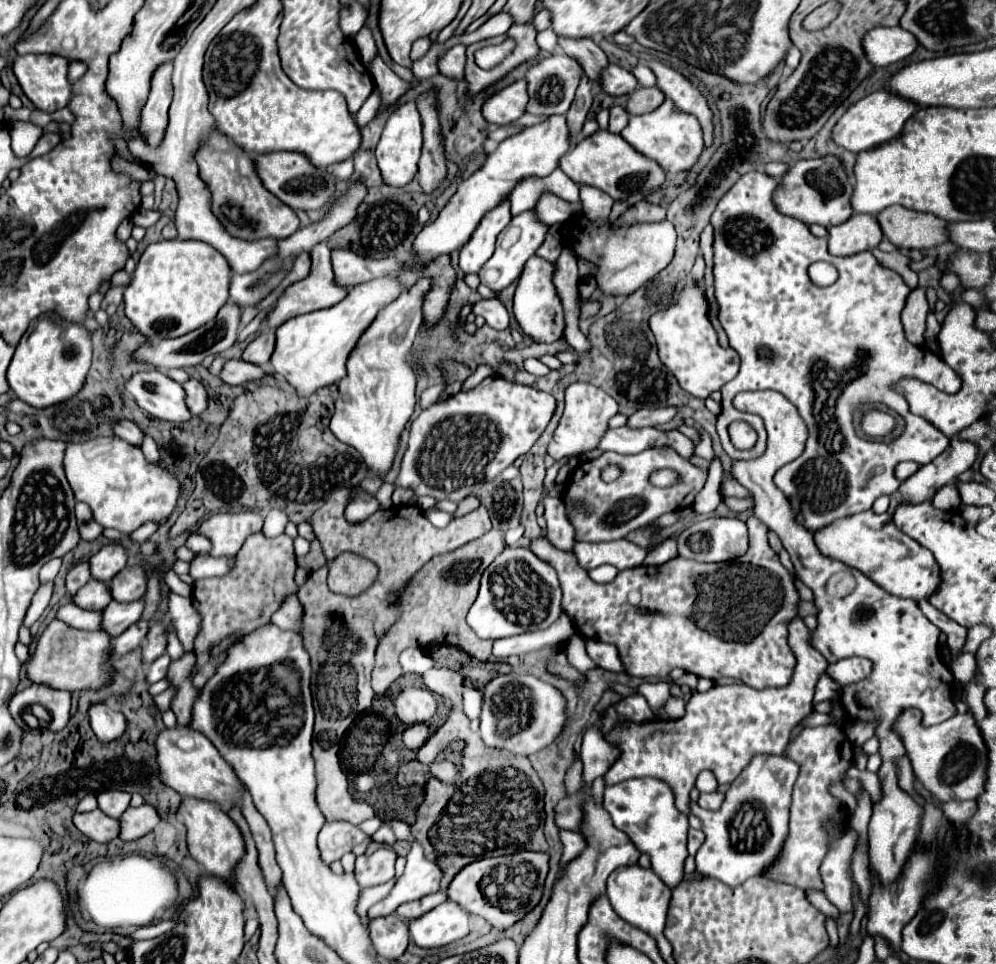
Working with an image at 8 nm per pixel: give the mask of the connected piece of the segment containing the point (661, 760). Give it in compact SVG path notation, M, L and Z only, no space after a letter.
M800 617L790 621L788 631L790 631L788 645L796 657L796 667L794 667L792 679L786 687L778 687L778 689L770 687L770 689L758 691L758 689L752 689L746 685L714 685L706 693L694 691L690 701L686 703L686 715L680 719L674 719L674 721L656 721L654 719L654 721L644 721L644 723L618 721L614 725L614 729L604 735L604 739L608 743L618 745L618 749L620 749L620 757L612 763L612 767L604 775L604 785L606 787L616 785L616 783L622 783L632 777L660 777L666 783L670 783L670 787L674 789L676 799L678 799L678 809L682 813L690 815L690 791L696 787L696 777L700 771L706 771L706 769L712 771L718 783L732 783L742 773L742 769L748 767L748 763L752 761L754 755L764 755L764 753L782 755L788 745L792 727L796 727L806 715L810 715L814 687L828 667L828 661L816 649L810 649L810 645L808 645L810 629L804 625L804 621Z

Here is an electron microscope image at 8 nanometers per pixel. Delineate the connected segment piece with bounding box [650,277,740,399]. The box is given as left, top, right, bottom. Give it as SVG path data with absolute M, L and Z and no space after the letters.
M692 277L686 279L674 305L664 307L650 317L650 331L654 333L660 361L674 373L680 387L694 397L706 399L728 383L740 369L738 353L734 353L734 349L722 349L718 343L718 335L708 319L704 283L696 283Z

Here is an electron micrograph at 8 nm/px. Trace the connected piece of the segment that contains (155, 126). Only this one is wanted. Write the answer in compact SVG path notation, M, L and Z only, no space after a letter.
M162 65L158 73L154 73L154 83L150 89L150 97L142 109L142 139L150 147L158 147L166 133L168 125L168 107L172 101L172 65Z

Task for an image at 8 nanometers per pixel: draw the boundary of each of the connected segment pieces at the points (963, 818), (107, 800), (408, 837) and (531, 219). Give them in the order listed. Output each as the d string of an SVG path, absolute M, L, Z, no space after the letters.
M951 800L939 805L946 817L959 823L966 823L977 810L977 803L975 800Z
M104 791L98 795L98 807L110 815L110 817L120 817L130 803L130 793L126 791Z
M392 821L392 827L394 827L394 833L400 835L402 841L410 841L412 849L406 857L408 859L406 869L404 869L402 877L396 881L390 895L368 909L370 919L390 915L390 913L396 911L398 905L402 905L406 901L414 901L414 899L420 899L424 895L438 891L442 875L444 875L442 869L434 861L428 861L422 855L422 847L420 847L418 841L414 841L414 835L412 835L408 823Z
M526 211L518 217L514 217L506 229L498 235L498 241L496 241L496 251L494 255L490 257L490 261L480 269L478 277L480 277L480 283L490 287L492 291L502 291L506 289L510 283L518 281L520 275L522 275L522 269L524 269L524 263L528 257L532 257L536 253L536 249L542 245L544 241L544 235L546 235L546 225L542 225L536 217L534 217L534 211Z

